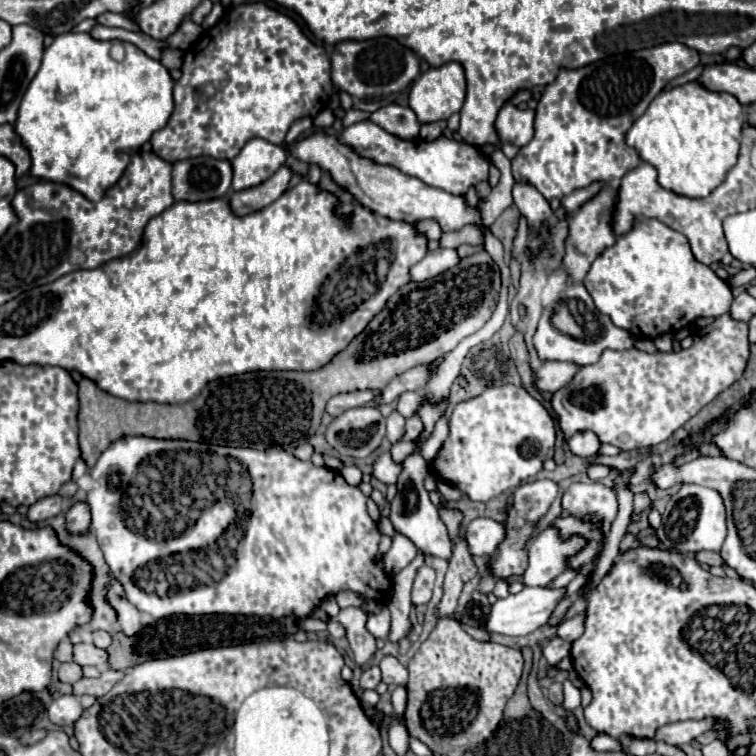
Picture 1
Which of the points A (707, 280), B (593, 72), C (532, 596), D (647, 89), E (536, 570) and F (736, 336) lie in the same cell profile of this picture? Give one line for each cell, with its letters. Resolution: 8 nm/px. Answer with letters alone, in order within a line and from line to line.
A
B D
C
E
F

